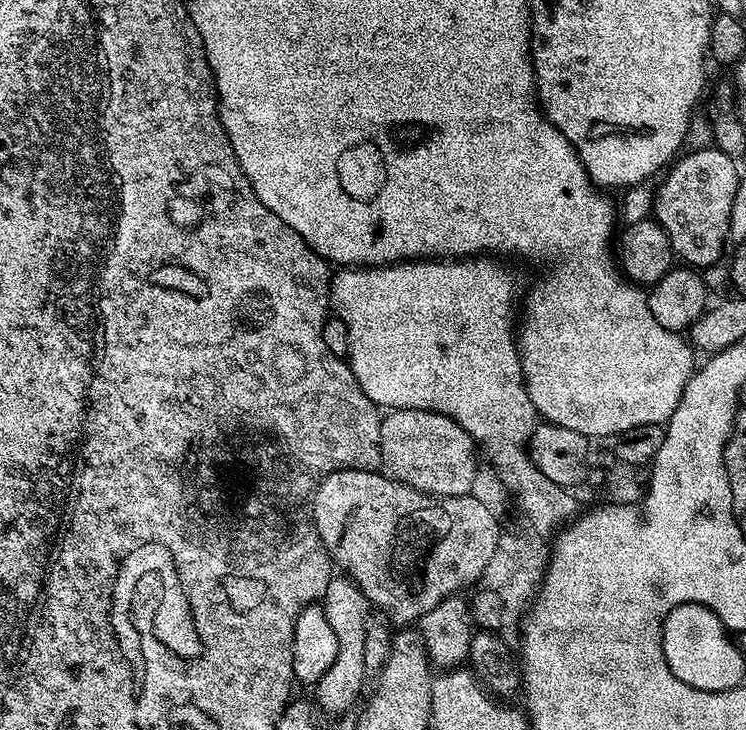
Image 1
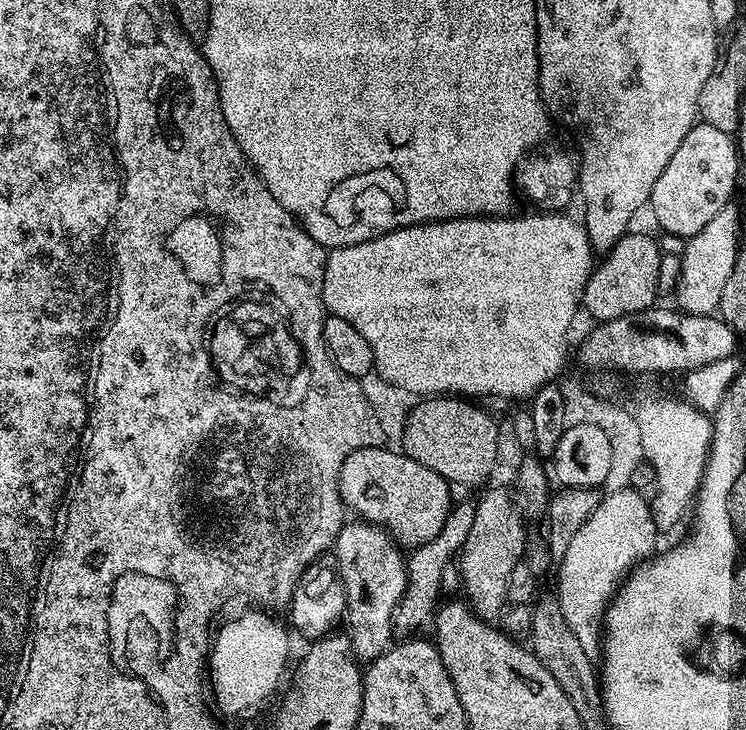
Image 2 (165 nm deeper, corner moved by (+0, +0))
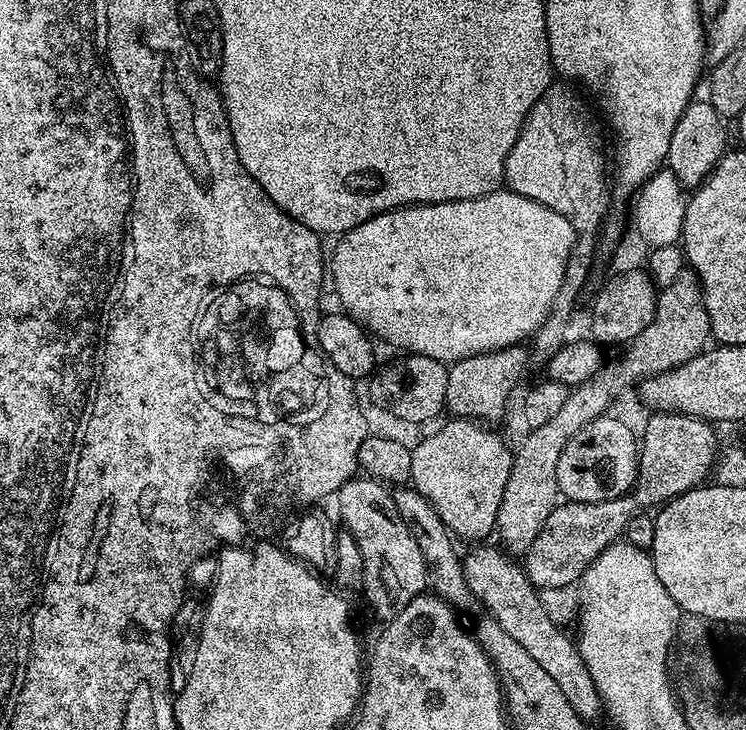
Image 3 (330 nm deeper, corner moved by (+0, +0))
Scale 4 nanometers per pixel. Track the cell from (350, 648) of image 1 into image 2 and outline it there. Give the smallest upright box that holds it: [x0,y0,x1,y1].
[334,523,407,662]

